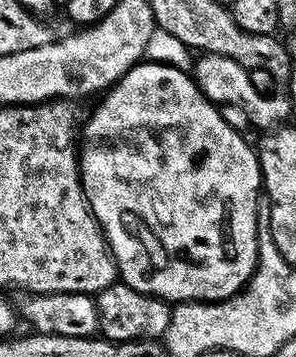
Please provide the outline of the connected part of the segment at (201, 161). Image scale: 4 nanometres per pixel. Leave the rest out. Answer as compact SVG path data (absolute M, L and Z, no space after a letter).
M146 65L132 67L126 77L108 91L104 97L105 103L94 112L93 119L84 123L83 145L79 153L85 195L97 223L101 225L101 231L105 233L109 249L113 251L117 272L124 285L140 294L162 298L170 304L226 302L240 294L259 269L261 230L263 234L263 179L258 151L249 147L248 140L220 114L222 111L210 102L188 73L171 66Z

